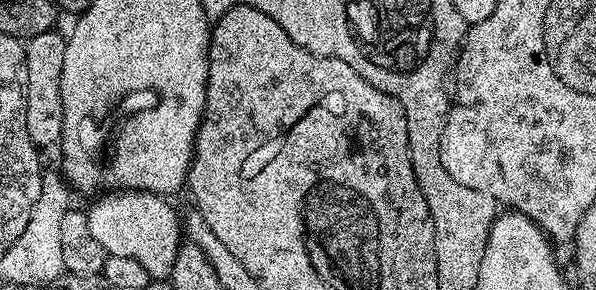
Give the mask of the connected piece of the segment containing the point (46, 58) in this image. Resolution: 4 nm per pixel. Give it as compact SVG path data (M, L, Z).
M52 30L37 34L26 41L27 97L25 98L25 126L36 148L46 150L63 139L63 107L61 106L61 66L65 66L67 36Z

